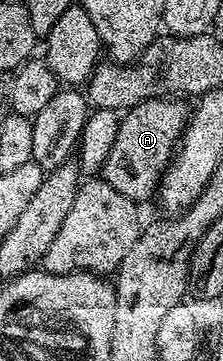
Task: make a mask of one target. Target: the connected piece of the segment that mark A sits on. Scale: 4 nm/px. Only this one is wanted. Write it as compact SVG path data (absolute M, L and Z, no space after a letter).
M178 97L155 98L136 104L120 118L120 133L116 133L116 142L112 145L112 153L108 153L108 161L104 161L100 175L116 193L124 193L134 203L145 205L158 193L158 185L166 166L174 157L174 148L182 137L186 127L188 107Z

